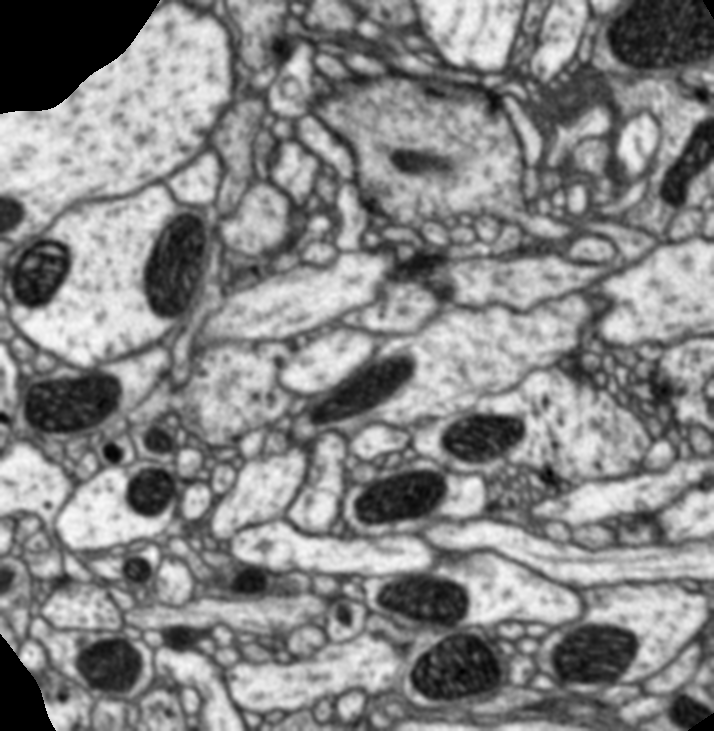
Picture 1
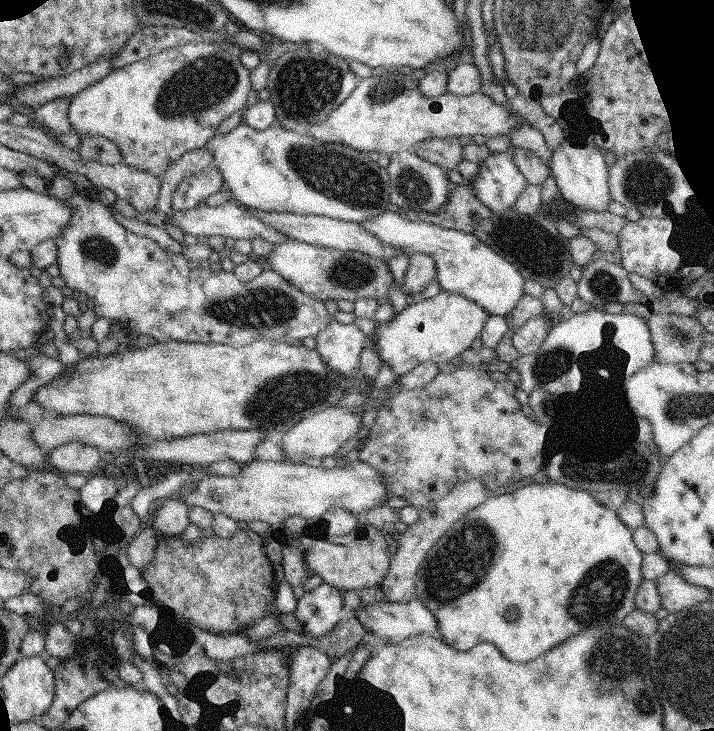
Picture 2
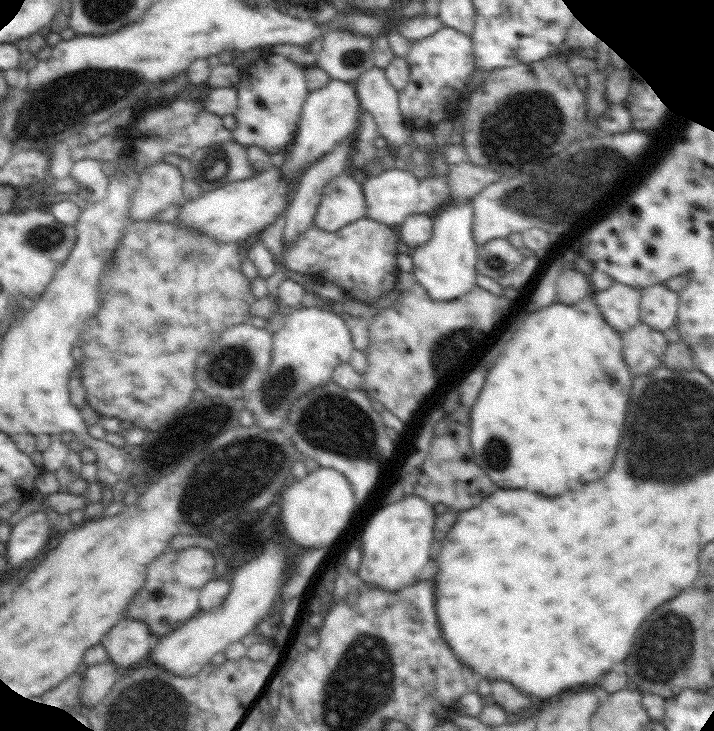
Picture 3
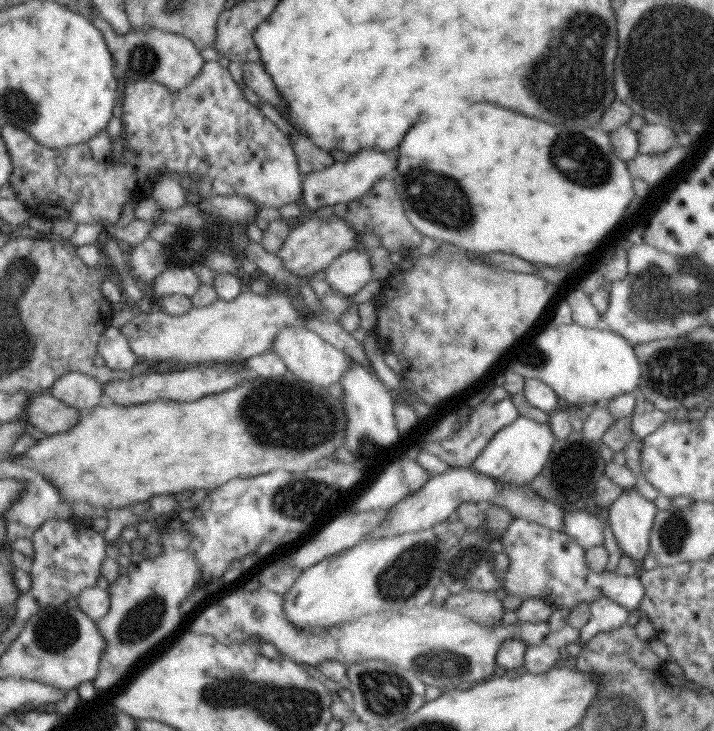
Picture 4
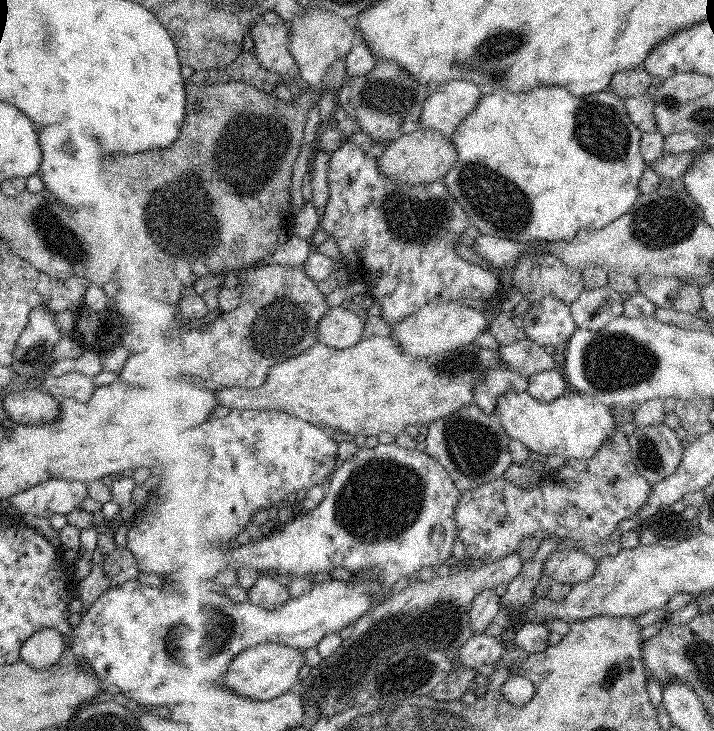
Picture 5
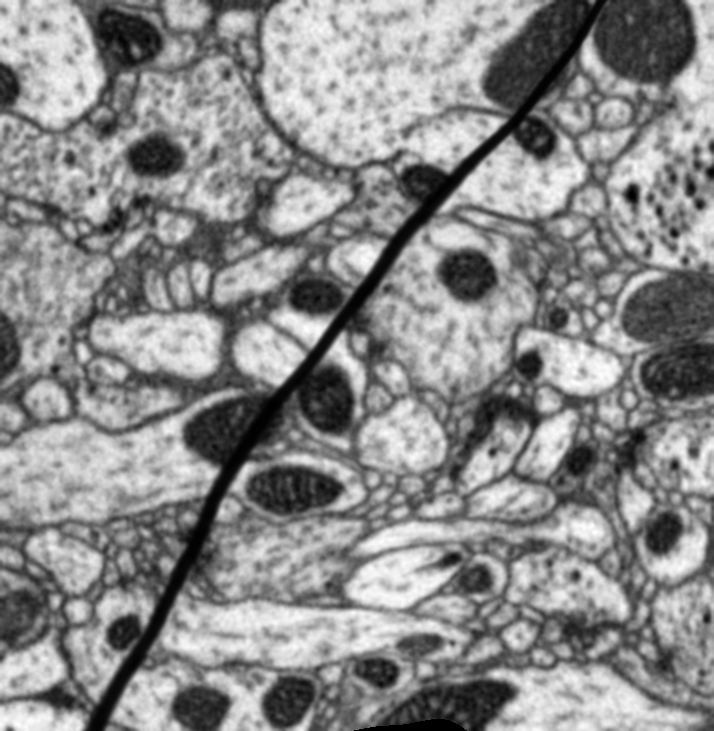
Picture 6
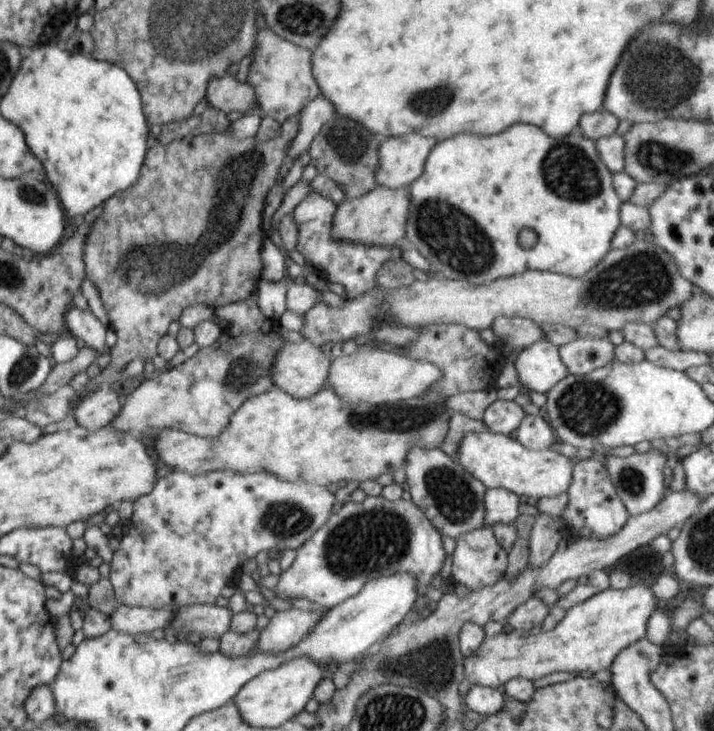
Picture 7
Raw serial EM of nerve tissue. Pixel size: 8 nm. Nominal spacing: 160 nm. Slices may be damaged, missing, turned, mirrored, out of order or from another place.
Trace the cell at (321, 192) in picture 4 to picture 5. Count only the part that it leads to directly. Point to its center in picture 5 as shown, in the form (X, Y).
(450, 103)

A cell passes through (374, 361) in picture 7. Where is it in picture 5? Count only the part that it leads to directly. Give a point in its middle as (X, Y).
(434, 331)

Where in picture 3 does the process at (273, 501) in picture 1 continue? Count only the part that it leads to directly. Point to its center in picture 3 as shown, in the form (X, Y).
(311, 342)

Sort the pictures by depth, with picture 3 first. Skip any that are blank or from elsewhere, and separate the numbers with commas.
3, 6, 4, 2, 1, 7, 5

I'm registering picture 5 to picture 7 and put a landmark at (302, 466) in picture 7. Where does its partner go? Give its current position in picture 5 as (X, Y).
(318, 422)

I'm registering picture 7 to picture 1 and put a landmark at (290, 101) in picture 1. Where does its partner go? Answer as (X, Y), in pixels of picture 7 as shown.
(271, 164)

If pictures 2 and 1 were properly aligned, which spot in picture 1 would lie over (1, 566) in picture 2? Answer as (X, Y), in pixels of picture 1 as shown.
(637, 115)

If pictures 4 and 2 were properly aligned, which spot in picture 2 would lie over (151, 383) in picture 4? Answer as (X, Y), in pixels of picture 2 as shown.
(131, 446)

